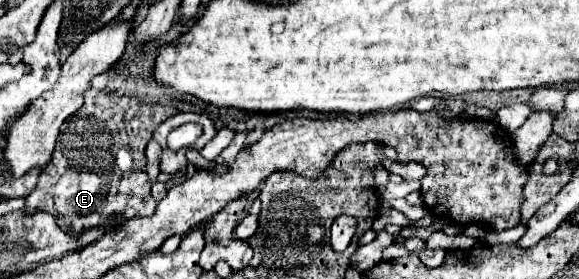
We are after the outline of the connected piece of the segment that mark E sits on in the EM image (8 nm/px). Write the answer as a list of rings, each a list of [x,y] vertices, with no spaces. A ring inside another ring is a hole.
[[[88,89],[84,105],[62,125],[50,163],[40,173],[36,189],[26,197],[24,213],[52,213],[66,233],[104,225],[108,217],[152,215],[156,201],[150,195],[144,151],[154,129],[174,113],[178,113],[176,105],[140,103],[136,97],[122,95],[118,99],[116,93]]]

